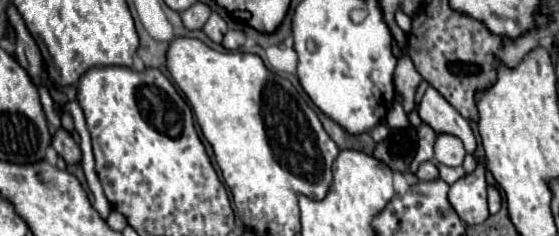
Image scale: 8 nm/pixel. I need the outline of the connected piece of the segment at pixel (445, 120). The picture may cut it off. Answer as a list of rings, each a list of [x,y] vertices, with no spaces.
[[[431,86],[425,90],[425,94],[419,102],[419,116],[437,134],[457,136],[463,142],[467,154],[475,154],[477,142],[475,142],[475,134],[473,134],[469,122]]]

